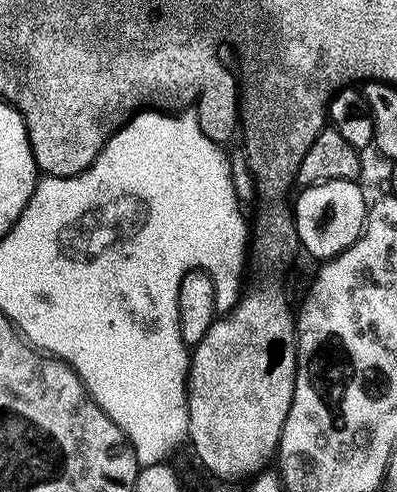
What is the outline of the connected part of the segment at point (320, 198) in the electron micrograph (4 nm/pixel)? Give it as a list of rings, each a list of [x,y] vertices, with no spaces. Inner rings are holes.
[[[328,180],[299,189],[294,200],[294,218],[297,220],[297,236],[301,249],[318,258],[329,260],[347,250],[365,230],[368,198],[362,195],[357,181]]]

